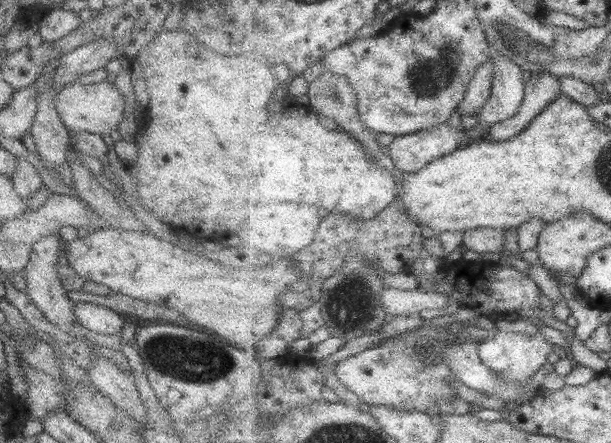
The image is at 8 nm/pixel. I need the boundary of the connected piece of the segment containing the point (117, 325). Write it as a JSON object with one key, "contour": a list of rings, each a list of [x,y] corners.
{"contour":[[[77,301],[73,303],[74,321],[93,333],[117,334],[126,318],[101,304]]]}

